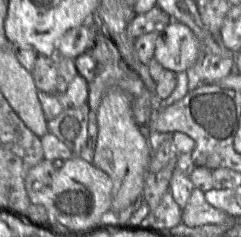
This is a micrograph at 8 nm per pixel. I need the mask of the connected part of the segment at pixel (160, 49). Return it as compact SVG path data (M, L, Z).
M171 19L158 33L153 58L165 70L179 73L187 71L203 54L202 43L186 25Z

